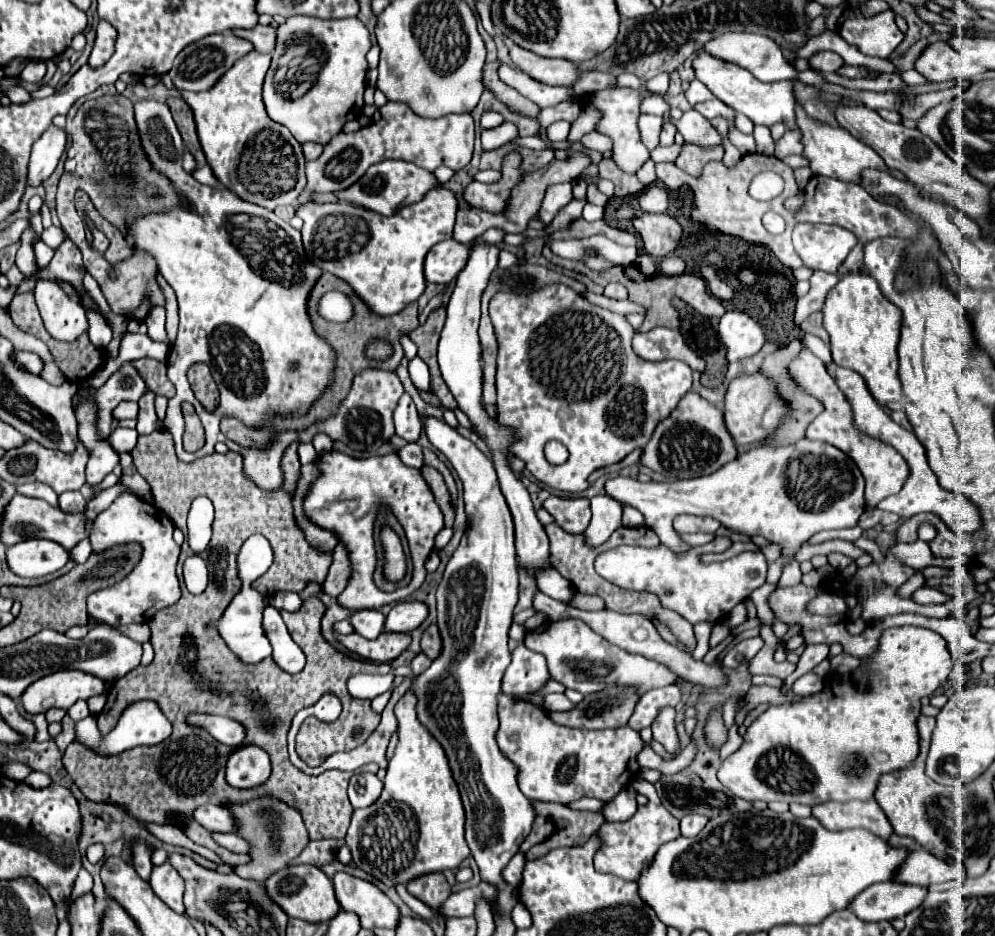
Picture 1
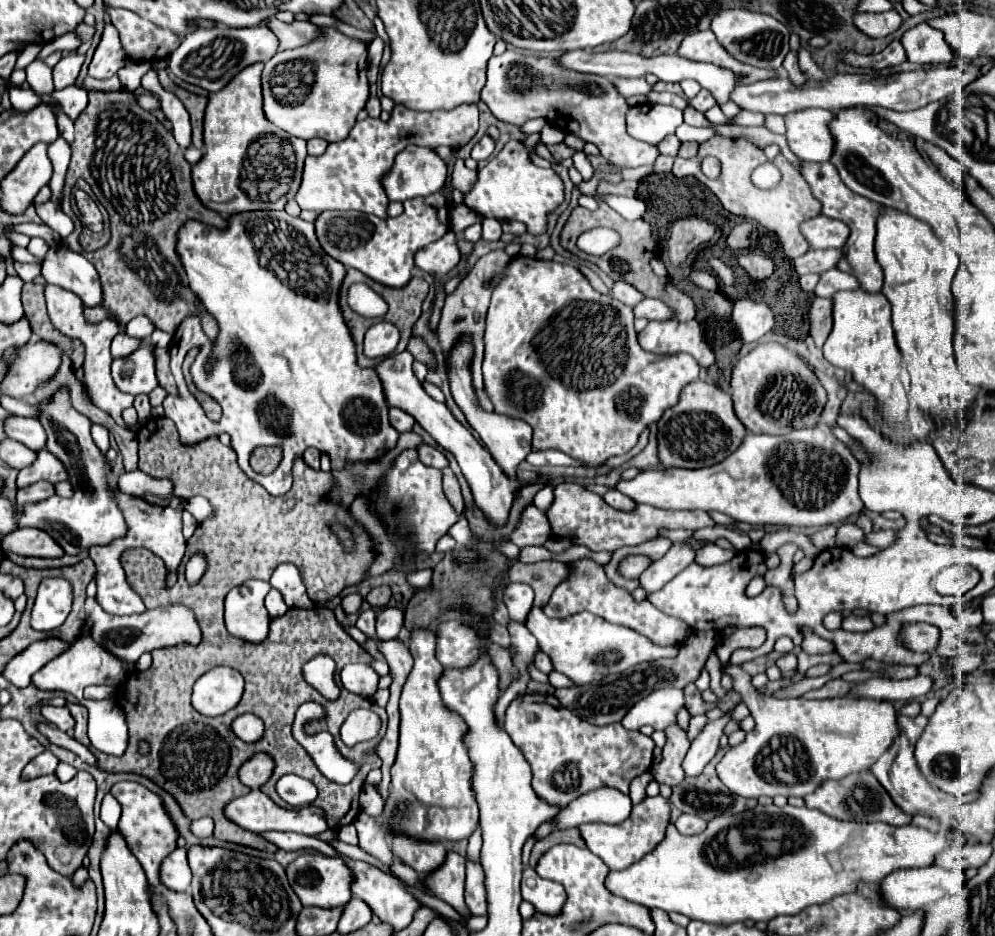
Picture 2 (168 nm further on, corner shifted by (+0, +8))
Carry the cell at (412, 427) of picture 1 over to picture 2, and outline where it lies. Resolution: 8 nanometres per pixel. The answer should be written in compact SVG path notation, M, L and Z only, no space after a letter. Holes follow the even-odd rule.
M389 408L389 422L395 426L397 432L409 432L415 424L413 416L405 414L403 410L397 410L397 408Z

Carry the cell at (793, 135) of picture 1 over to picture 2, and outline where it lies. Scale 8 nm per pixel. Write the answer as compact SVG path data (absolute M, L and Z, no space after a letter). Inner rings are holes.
M767 116L765 118L765 128L769 128L775 134L785 134L785 120L783 120L783 116Z

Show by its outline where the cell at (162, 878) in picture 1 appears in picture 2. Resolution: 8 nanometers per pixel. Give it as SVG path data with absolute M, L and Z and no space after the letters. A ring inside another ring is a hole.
M177 848L161 862L161 884L173 892L185 892L191 882L191 870L187 864L187 848Z

